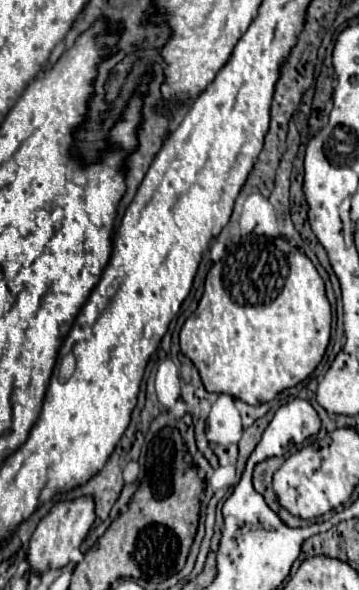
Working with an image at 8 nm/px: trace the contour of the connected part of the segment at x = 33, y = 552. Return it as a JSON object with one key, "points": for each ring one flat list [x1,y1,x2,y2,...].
{"points":[[78,498,72,502,58,502,38,524,30,538,28,546,28,566,30,572,46,572,52,568,64,568,70,562,70,552,78,548,88,534,94,522,94,500,92,498]]}

